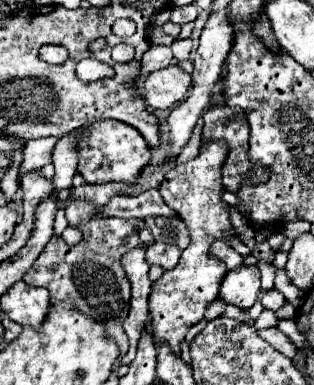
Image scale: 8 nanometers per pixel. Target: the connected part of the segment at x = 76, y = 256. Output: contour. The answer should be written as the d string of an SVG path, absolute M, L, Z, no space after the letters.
M72 200L70 206L74 208L66 208L66 218L70 220L70 226L80 226L84 234L82 242L76 246L68 246L62 238L52 238L46 244L44 252L30 266L30 270L24 274L24 282L30 286L50 288L48 292L50 292L52 304L60 300L70 300L84 314L102 322L106 326L108 336L114 342L118 342L123 352L116 359L116 368L118 368L120 360L128 350L128 338L124 336L122 322L128 316L128 304L130 304L130 284L128 284L128 278L124 278L124 268L120 260L128 250L140 244L146 244L144 248L148 248L154 242L154 238L148 232L146 224L138 218L124 220L124 218L96 216L98 208L86 200Z

